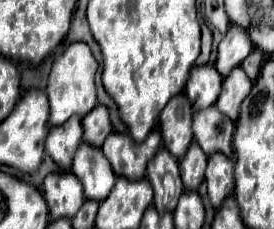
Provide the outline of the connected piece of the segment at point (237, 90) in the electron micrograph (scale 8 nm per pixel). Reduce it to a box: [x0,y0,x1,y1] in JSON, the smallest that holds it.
[215,66,251,120]

